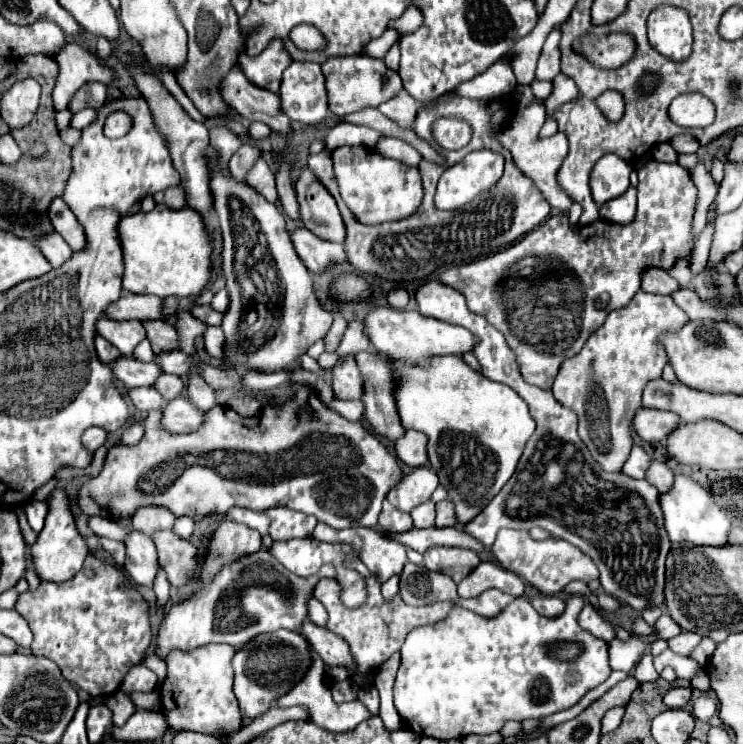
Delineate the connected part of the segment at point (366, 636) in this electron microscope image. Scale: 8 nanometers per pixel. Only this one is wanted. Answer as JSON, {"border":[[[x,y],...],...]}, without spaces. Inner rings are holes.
{"border":[[[347,554],[345,556],[345,566],[357,570],[359,574],[367,576],[367,590],[369,590],[369,600],[365,606],[349,610],[341,604],[339,600],[339,584],[333,578],[321,578],[319,584],[315,586],[315,598],[327,608],[329,612],[329,620],[327,620],[327,630],[341,636],[351,650],[351,656],[355,658],[355,668],[347,668],[347,666],[325,666],[325,676],[329,682],[343,682],[349,680],[353,676],[365,676],[369,678],[371,674],[377,672],[377,668],[395,652],[399,652],[405,636],[417,628],[417,626],[431,626],[437,624],[441,620],[447,618],[447,614],[457,606],[455,602],[437,602],[431,606],[423,606],[423,608],[411,608],[401,600],[401,594],[395,594],[393,600],[385,600],[381,594],[381,582],[379,578],[369,572],[369,568],[363,564],[363,560],[357,554]]]}

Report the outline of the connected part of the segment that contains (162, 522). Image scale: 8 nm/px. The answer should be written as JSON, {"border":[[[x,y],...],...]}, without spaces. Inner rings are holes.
{"border":[[[143,506],[133,516],[133,528],[151,536],[155,530],[173,528],[175,516],[163,506]]]}

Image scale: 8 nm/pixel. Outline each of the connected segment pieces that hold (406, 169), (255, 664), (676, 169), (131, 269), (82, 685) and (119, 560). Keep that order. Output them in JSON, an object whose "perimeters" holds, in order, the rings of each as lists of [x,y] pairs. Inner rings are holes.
{"perimeters":[[[[341,146],[333,152],[333,172],[347,208],[363,224],[381,224],[411,216],[423,200],[419,168],[385,158],[365,146]]],[[[277,630],[277,632],[265,632],[249,640],[247,644],[237,648],[237,654],[231,660],[233,666],[233,692],[239,700],[241,712],[247,718],[257,718],[265,714],[273,700],[283,696],[301,676],[305,674],[305,668],[309,668],[309,644],[307,640],[293,632],[293,630]]],[[[647,160],[639,170],[637,189],[637,210],[633,224],[617,226],[605,220],[573,232],[567,214],[553,214],[521,242],[493,254],[485,260],[477,260],[465,266],[451,266],[441,273],[441,282],[461,292],[471,312],[485,316],[507,340],[509,348],[517,354],[521,376],[541,388],[551,388],[557,370],[563,360],[575,356],[587,338],[605,322],[611,310],[623,308],[641,288],[641,272],[649,266],[669,270],[677,258],[691,250],[691,220],[697,204],[697,188],[689,176],[689,170],[677,162]]],[[[157,204],[151,212],[123,216],[117,226],[123,250],[123,288],[133,294],[155,294],[159,298],[177,294],[197,296],[209,282],[211,248],[201,216],[191,208],[171,210]]],[[[89,556],[83,568],[67,582],[41,582],[37,590],[19,594],[19,600],[15,604],[15,610],[29,622],[29,628],[33,632],[31,652],[51,658],[61,668],[63,676],[71,682],[71,686],[85,690],[91,698],[107,698],[109,694],[117,692],[127,670],[139,664],[141,656],[153,640],[149,624],[149,606],[125,594],[121,590],[121,582],[123,572],[117,566],[101,562],[97,556]]],[[[101,538],[101,546],[113,556],[117,566],[123,566],[123,562],[125,562],[125,546],[123,546],[123,542],[113,542],[113,540]]]]}

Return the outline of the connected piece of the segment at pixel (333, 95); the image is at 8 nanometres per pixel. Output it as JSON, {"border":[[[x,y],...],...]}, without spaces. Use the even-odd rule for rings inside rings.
{"border":[[[329,56],[321,64],[321,70],[327,76],[327,94],[329,110],[335,116],[359,112],[365,108],[377,108],[379,104],[391,100],[403,86],[395,70],[389,70],[383,60],[373,60],[365,56]]]}

